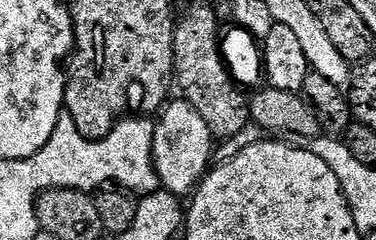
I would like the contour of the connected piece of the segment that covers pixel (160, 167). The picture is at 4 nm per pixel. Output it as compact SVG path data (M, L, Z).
M182 97L173 98L159 112L155 124L152 160L160 178L160 186L179 197L191 196L199 187L201 179L208 174L214 159L214 137L210 127L206 121L202 121L198 109L191 107Z

